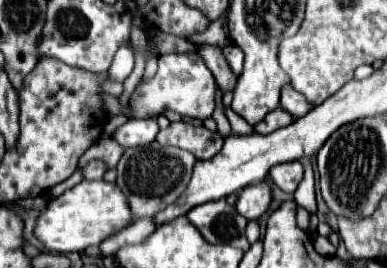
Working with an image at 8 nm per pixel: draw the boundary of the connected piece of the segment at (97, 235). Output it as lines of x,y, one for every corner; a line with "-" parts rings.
82,180
74,188
66,190
62,196
50,200
46,212
40,214
36,222
36,238
54,252
82,252
88,246
98,246
108,236
128,228
132,224
132,210
128,208
128,198
120,192
114,182
106,180

